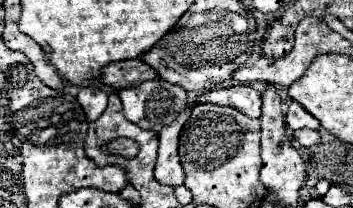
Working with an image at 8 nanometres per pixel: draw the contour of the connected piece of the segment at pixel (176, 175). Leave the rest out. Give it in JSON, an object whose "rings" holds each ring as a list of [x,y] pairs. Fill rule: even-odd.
{"rings":[[[186,106],[180,116],[166,128],[160,130],[160,148],[158,148],[158,162],[154,167],[154,178],[160,184],[180,186],[184,182],[184,172],[178,160],[178,134],[190,116],[190,106]]]}

